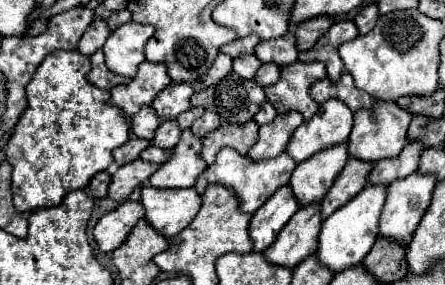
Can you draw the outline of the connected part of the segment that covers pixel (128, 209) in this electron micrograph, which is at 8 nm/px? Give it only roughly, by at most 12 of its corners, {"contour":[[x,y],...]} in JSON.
{"contour":[[124,201],[94,227],[104,253],[118,249],[144,217],[138,201]]}

